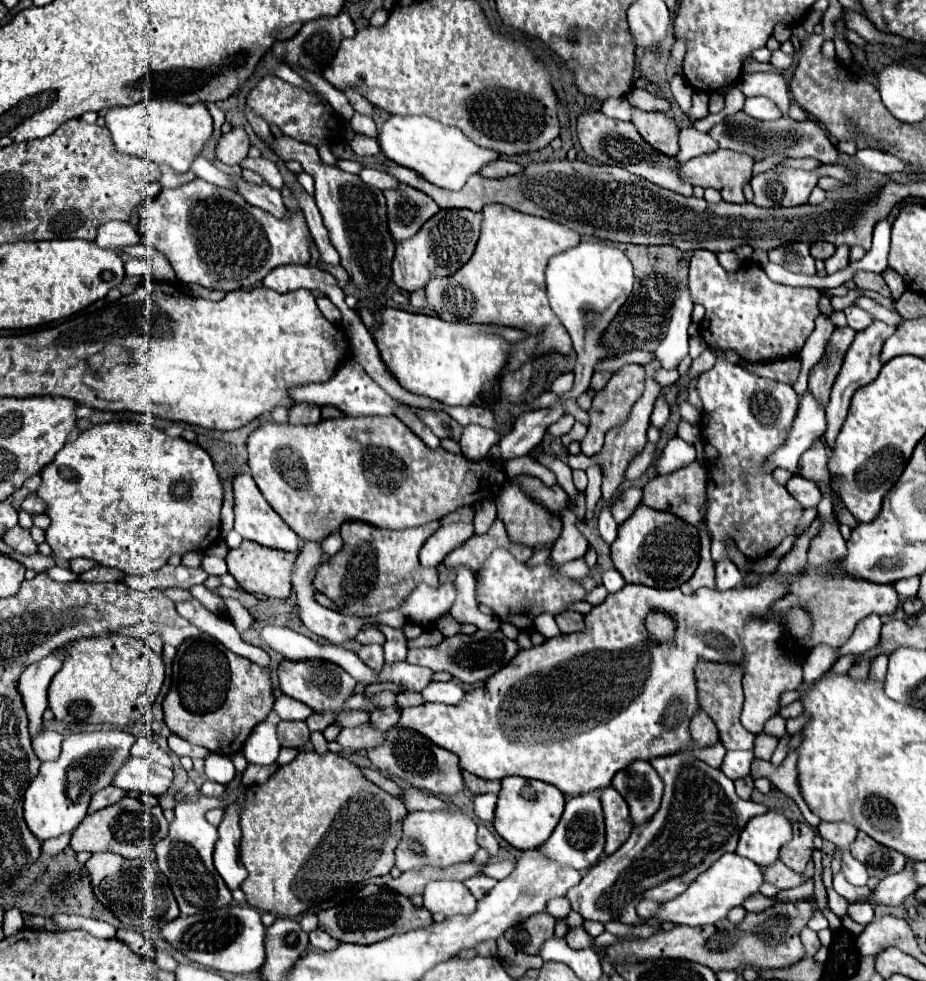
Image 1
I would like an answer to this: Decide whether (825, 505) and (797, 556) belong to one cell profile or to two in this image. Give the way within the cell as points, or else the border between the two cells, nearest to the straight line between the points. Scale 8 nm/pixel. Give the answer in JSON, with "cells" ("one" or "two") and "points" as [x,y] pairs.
{"cells":"two","points":[[807,563],[810,542],[813,540],[814,534],[818,533],[820,527],[820,521],[817,518]]}

